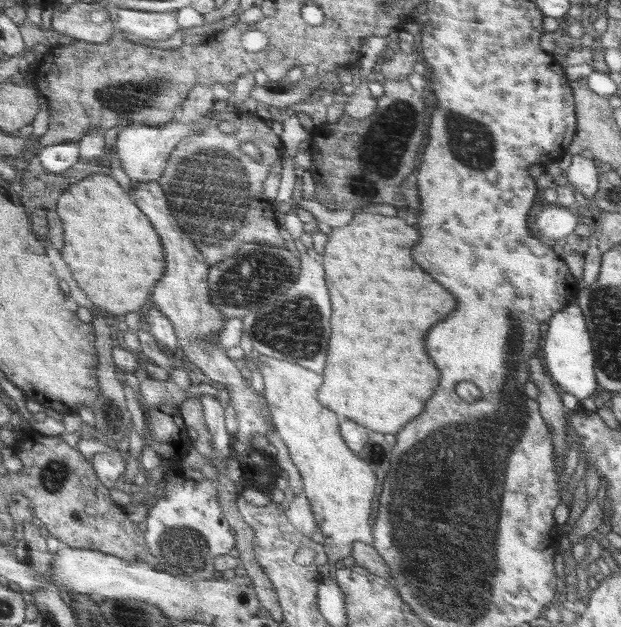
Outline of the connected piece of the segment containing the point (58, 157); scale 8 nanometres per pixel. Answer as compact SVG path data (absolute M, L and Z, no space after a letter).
M65 142L45 146L39 153L39 157L49 171L62 174L80 162L81 144L80 142Z

